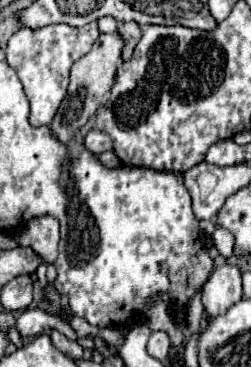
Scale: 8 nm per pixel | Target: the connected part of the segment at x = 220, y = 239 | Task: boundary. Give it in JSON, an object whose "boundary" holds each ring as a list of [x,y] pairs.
{"boundary":[[[220,226],[216,228],[212,240],[214,240],[214,244],[216,244],[216,248],[220,250],[222,256],[226,256],[226,258],[232,256],[232,236],[224,234],[224,230],[220,230]]]}

